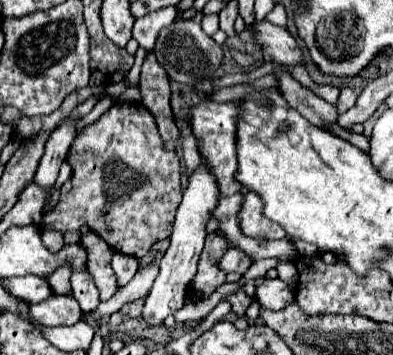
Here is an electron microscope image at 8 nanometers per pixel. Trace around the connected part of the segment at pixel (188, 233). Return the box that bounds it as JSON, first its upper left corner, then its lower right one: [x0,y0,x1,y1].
[143,164,219,326]

